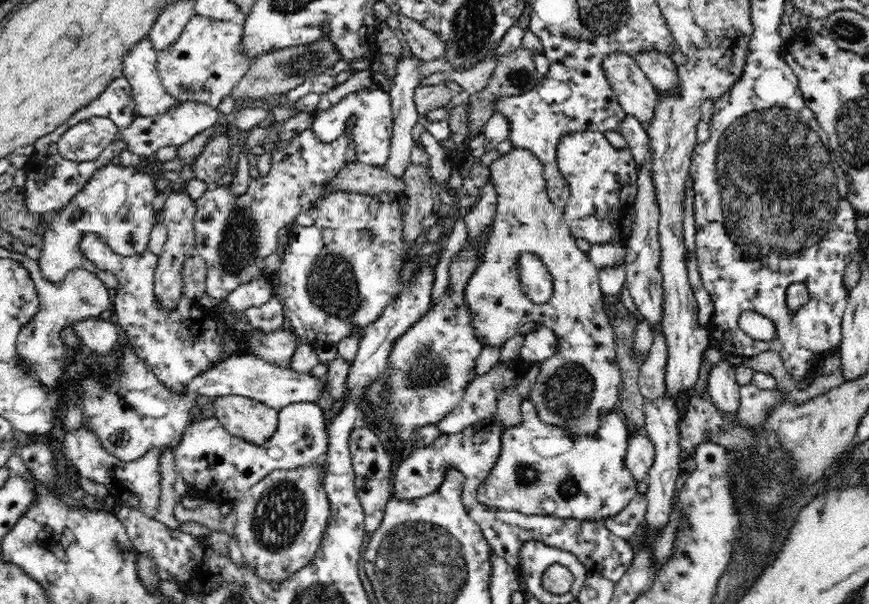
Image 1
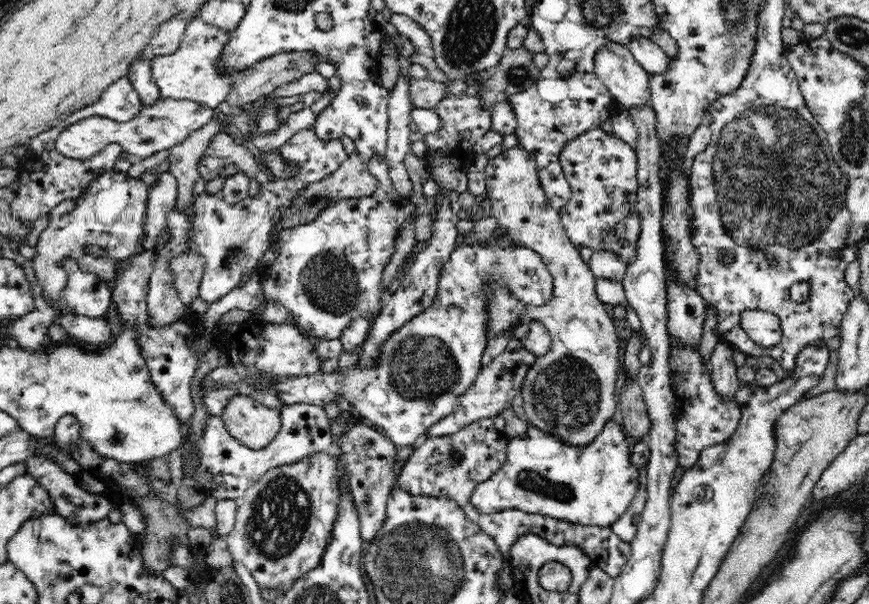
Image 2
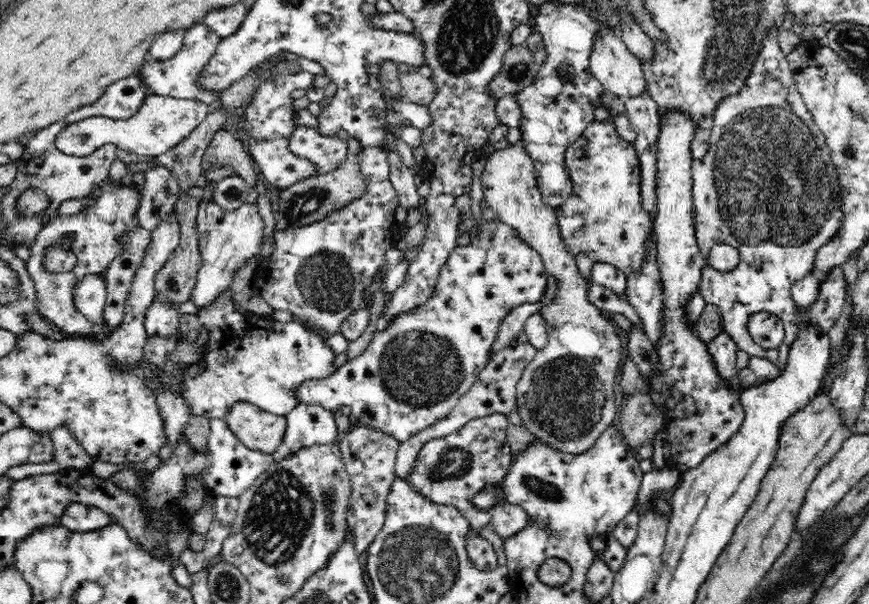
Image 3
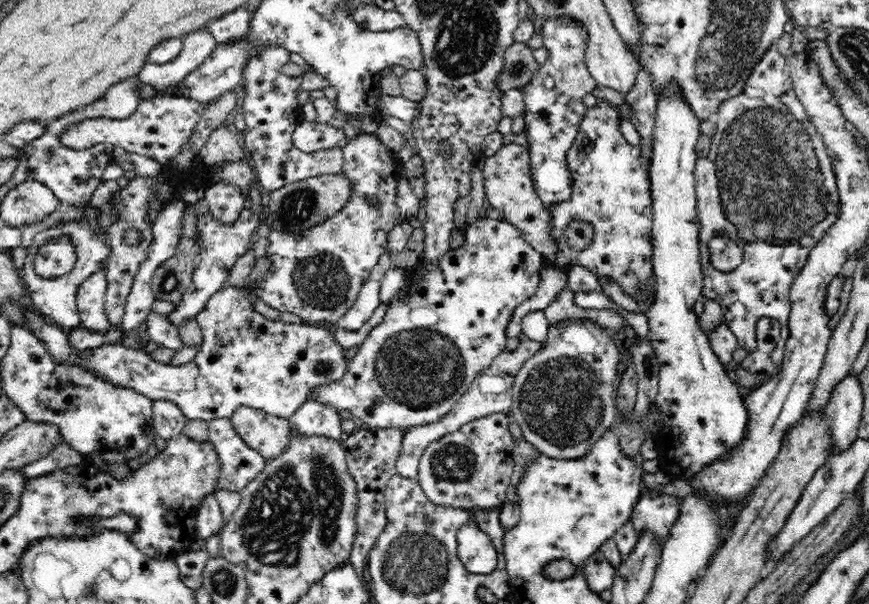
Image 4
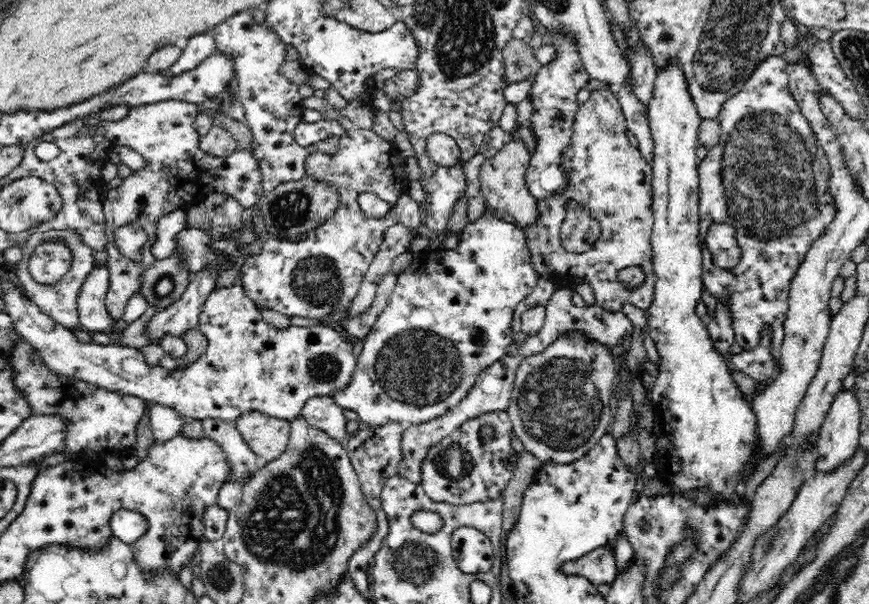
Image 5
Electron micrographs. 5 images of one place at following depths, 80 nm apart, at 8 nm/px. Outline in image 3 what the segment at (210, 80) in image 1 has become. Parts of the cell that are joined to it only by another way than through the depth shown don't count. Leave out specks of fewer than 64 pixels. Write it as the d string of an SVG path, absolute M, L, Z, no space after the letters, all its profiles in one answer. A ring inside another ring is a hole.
M203 22L188 28L184 34L182 46L172 58L145 61L139 70L141 79L144 79L144 83L151 88L153 94L172 96L172 98L186 98L186 100L201 100L204 104L212 104L214 100L219 100L220 92L209 92L209 90L197 88L196 78L201 69L208 64L213 53L216 52L216 46L222 38L210 31Z

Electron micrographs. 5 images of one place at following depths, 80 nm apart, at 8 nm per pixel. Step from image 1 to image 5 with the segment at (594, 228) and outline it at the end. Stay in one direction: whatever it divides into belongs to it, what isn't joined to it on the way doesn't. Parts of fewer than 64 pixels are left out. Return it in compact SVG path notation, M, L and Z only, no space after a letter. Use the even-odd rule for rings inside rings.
M610 83L604 85L605 89L590 92L589 99L580 104L575 112L572 136L561 153L562 168L566 171L565 185L559 191L537 200L536 222L524 228L526 248L530 255L534 254L530 256L530 264L533 270L540 270L536 272L538 278L544 276L544 270L560 270L554 272L555 286L560 286L560 289L570 286L564 284L564 280L574 282L574 278L584 278L594 286L598 306L618 312L624 304L632 304L646 310L652 306L657 279L651 246L654 224L652 169L640 154L640 149L629 142L627 120L615 89ZM571 200L586 206L589 215L600 223L601 236L592 252L573 255L562 245L561 225ZM632 266L640 266L645 274L644 282L636 290L622 286L617 277L620 270Z

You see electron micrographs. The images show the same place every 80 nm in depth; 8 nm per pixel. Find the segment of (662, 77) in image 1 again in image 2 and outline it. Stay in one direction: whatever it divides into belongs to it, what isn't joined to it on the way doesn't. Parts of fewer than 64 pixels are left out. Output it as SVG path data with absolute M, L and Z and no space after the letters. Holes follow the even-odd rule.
M634 36L628 42L628 48L647 73L662 73L668 68L668 55L652 39Z

